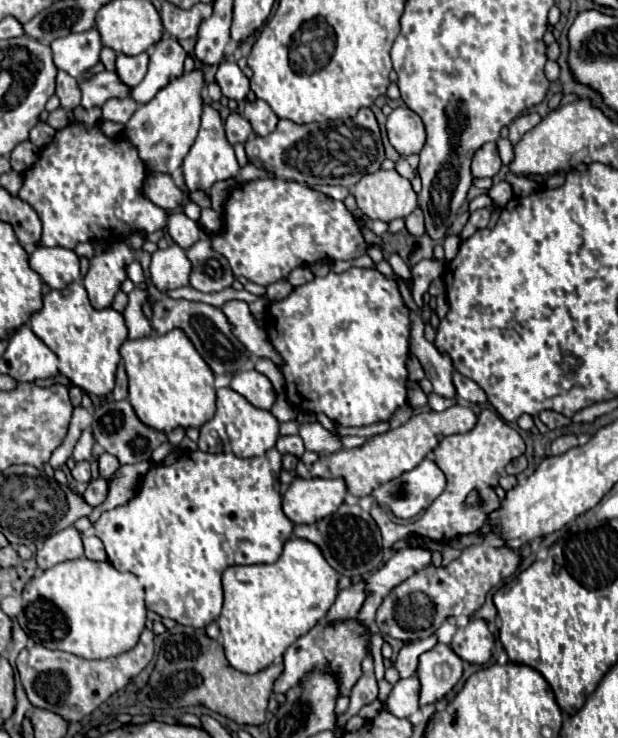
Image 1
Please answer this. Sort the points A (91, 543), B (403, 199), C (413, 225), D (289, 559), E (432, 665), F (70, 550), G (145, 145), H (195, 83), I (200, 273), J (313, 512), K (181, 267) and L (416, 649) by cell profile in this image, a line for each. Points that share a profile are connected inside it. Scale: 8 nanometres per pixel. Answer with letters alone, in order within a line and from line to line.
A
B
C
D
E
F
G H
I
J
K
L

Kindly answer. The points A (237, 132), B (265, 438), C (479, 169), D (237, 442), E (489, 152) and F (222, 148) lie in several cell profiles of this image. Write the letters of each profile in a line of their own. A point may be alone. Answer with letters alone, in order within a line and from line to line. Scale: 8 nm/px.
A
B D
C E
F

